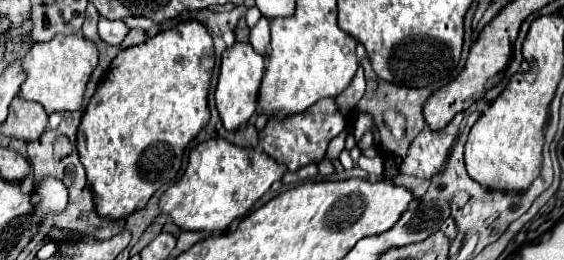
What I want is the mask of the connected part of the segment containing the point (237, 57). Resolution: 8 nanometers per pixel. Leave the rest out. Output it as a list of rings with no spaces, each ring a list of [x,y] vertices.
[[[237,42],[233,48],[227,48],[223,52],[219,82],[215,90],[215,102],[217,102],[217,110],[225,130],[237,130],[239,126],[247,124],[249,118],[257,112],[257,90],[261,86],[263,70],[265,70],[265,58],[257,54],[249,42],[245,44]]]

